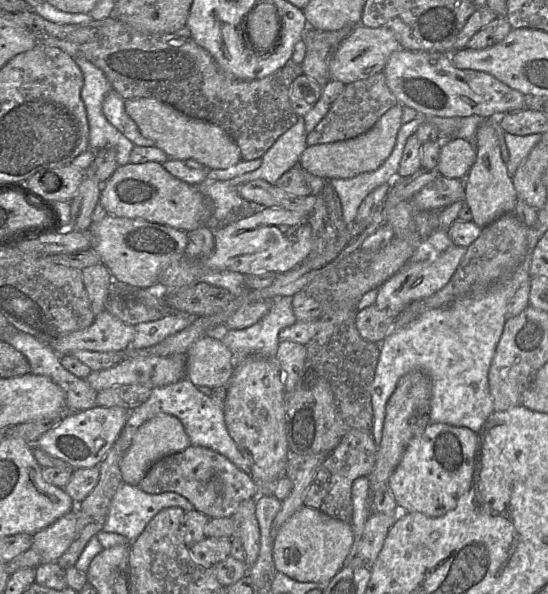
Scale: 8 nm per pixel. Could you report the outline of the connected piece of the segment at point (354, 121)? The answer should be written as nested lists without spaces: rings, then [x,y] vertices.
[[[382,72],[374,74],[367,79],[350,83],[331,103],[325,117],[307,134],[307,146],[356,138],[371,129],[379,118],[396,104],[398,104],[398,101],[389,89]]]

